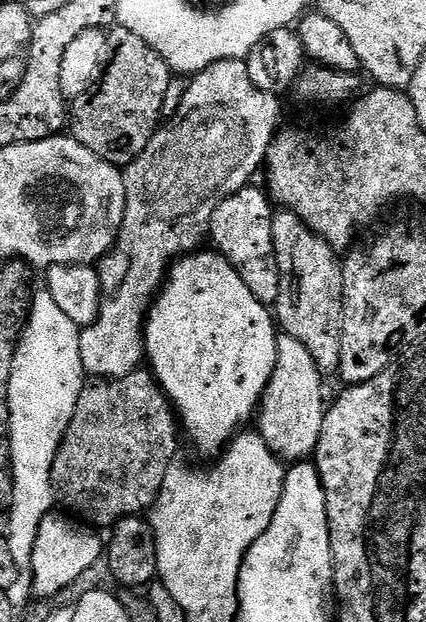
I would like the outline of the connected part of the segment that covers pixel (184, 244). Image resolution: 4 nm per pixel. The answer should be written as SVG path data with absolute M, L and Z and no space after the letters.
M246 60L213 62L213 66L190 77L175 116L158 129L144 152L125 168L125 218L121 222L119 239L97 265L99 313L96 320L79 334L81 366L88 377L116 380L140 371L145 360L147 314L166 281L171 265L204 247L203 239L208 239L217 206L248 187L254 181L251 179L255 171L264 167L269 146L281 128L279 100L276 93L257 90L257 86L253 86Z

